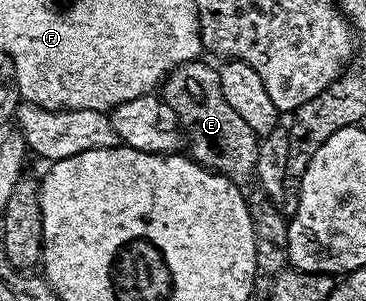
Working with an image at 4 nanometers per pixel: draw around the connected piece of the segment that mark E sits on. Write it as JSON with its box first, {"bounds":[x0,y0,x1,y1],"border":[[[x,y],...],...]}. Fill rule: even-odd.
{"bounds":[160,58,260,182],"border":[[[202,58],[190,60],[170,69],[160,85],[160,96],[178,119],[185,143],[190,143],[189,155],[219,176],[243,182],[254,176],[260,137],[236,110],[232,110],[232,106],[228,106],[224,90],[220,90],[218,68],[204,61]]]}

